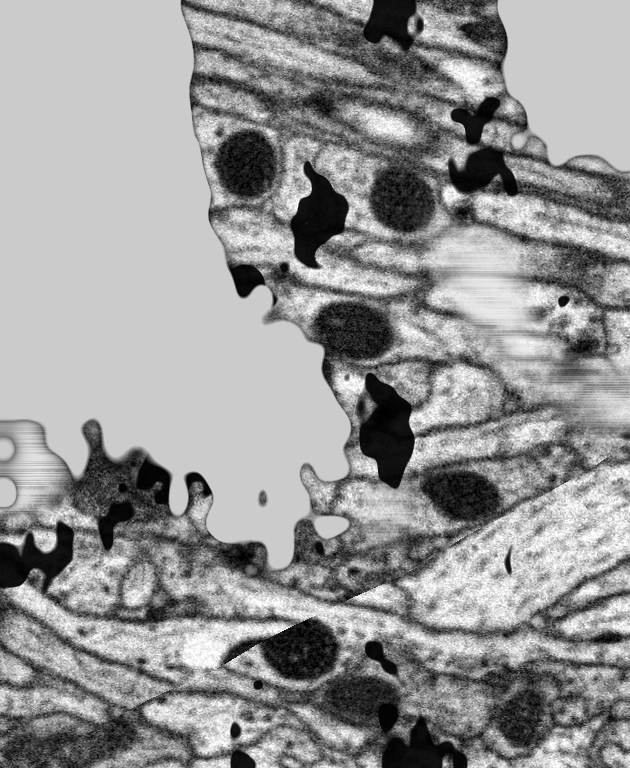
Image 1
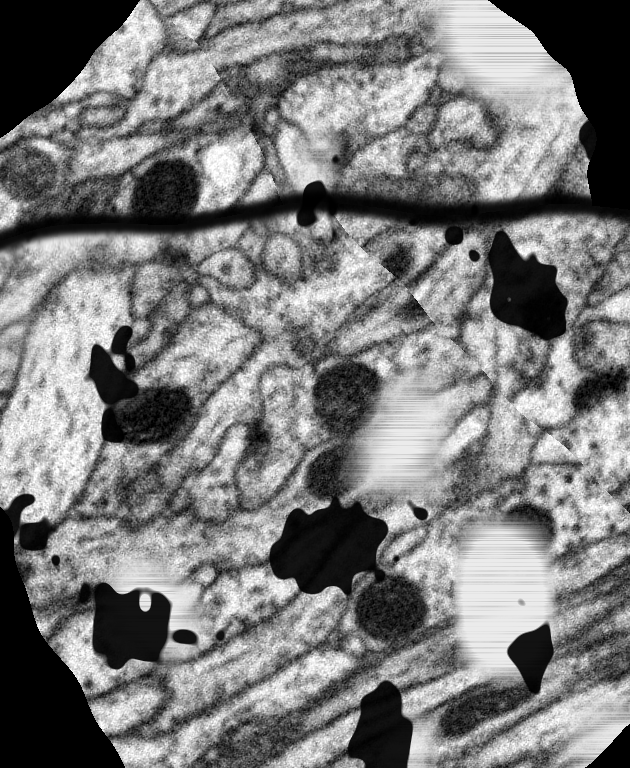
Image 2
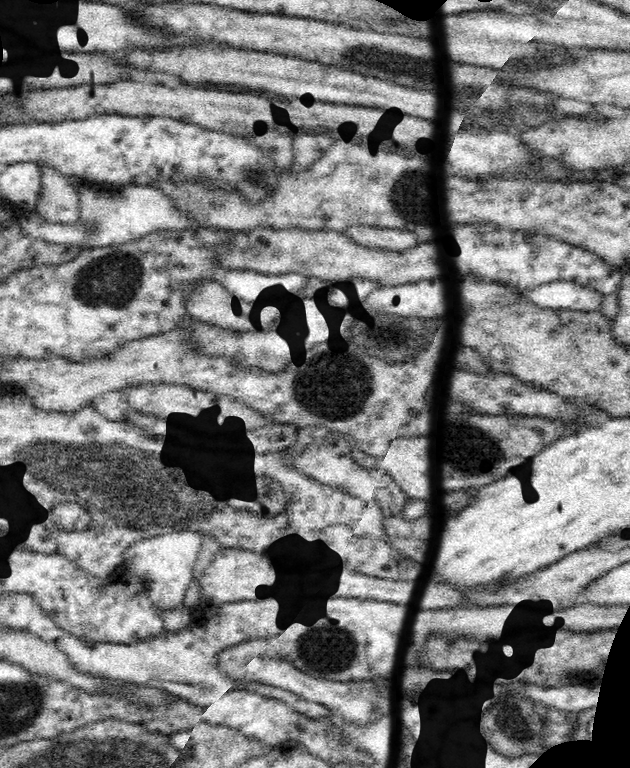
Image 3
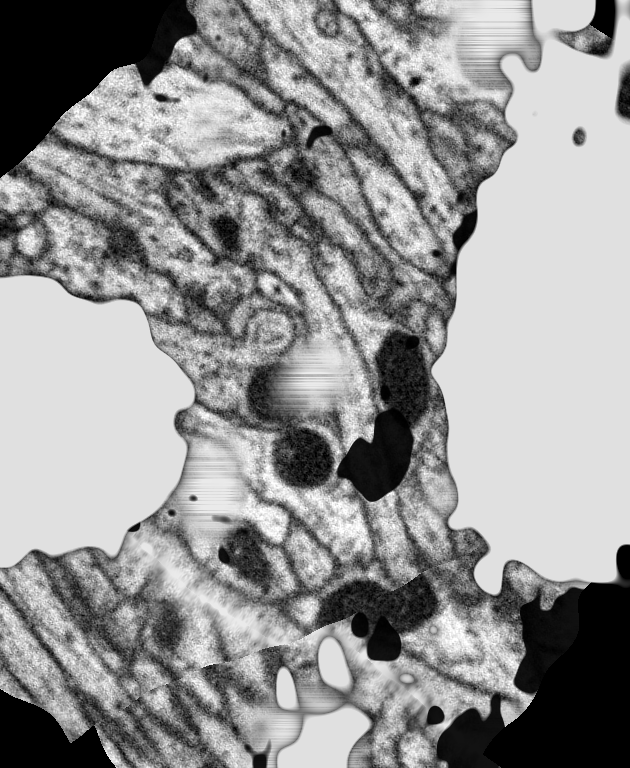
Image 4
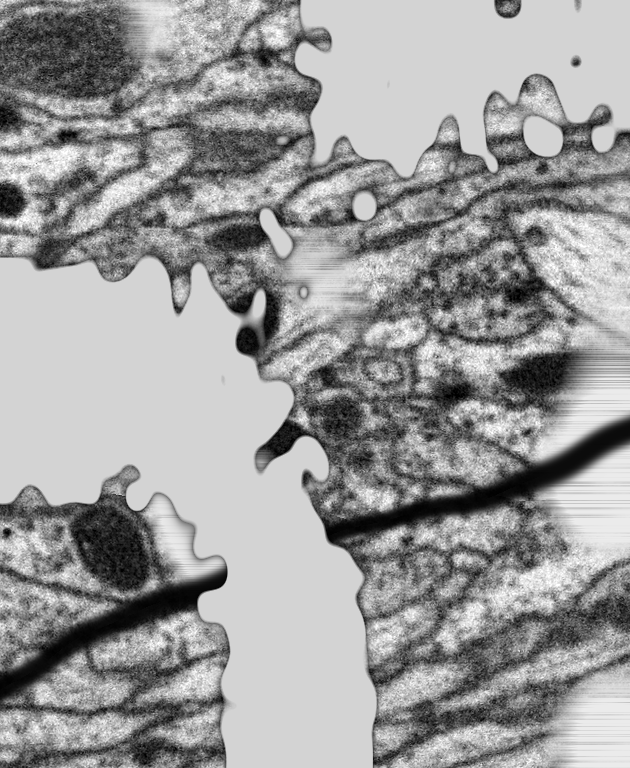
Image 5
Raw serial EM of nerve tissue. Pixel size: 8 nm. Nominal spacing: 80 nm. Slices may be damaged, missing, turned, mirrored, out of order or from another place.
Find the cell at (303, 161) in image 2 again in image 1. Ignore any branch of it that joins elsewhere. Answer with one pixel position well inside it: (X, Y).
(139, 587)

